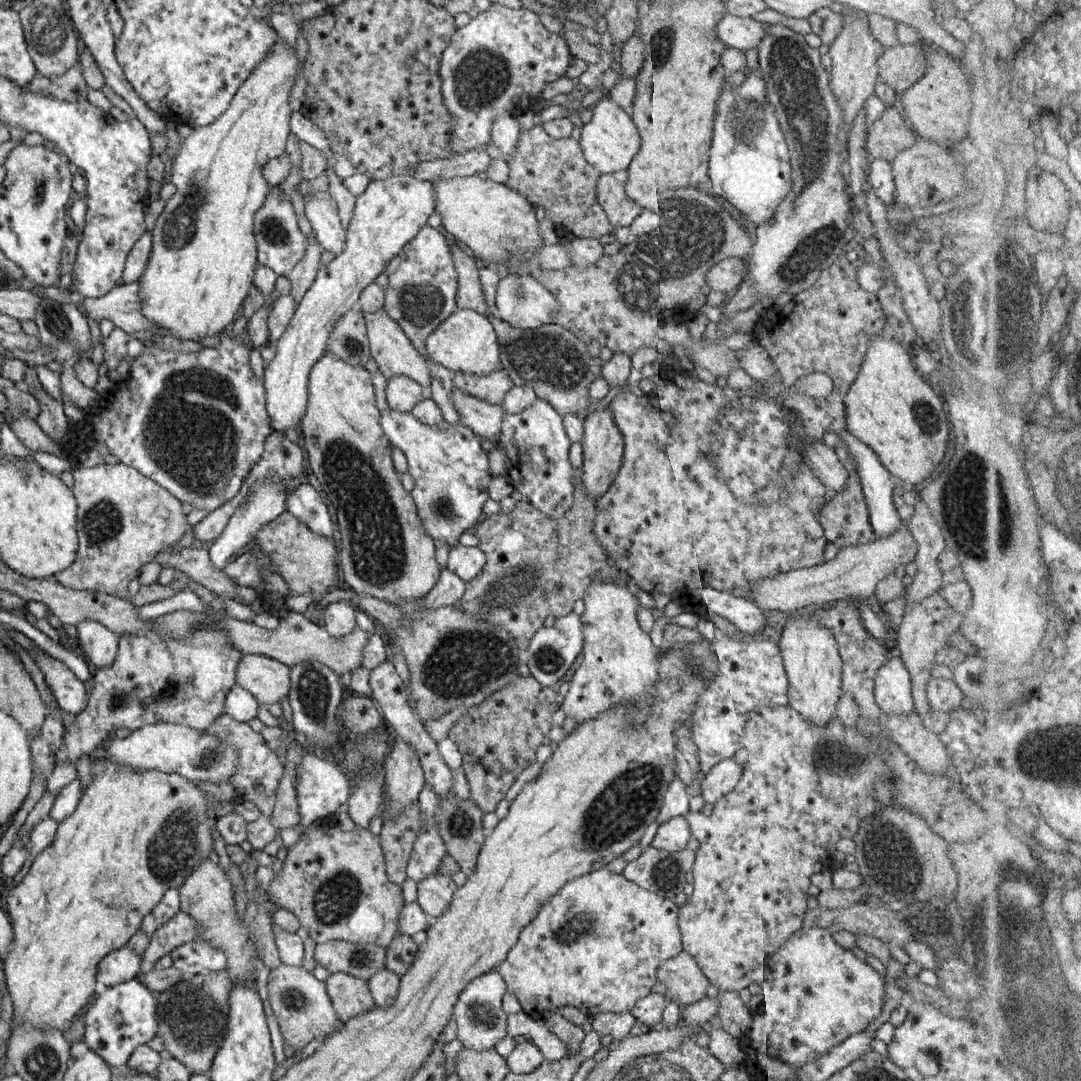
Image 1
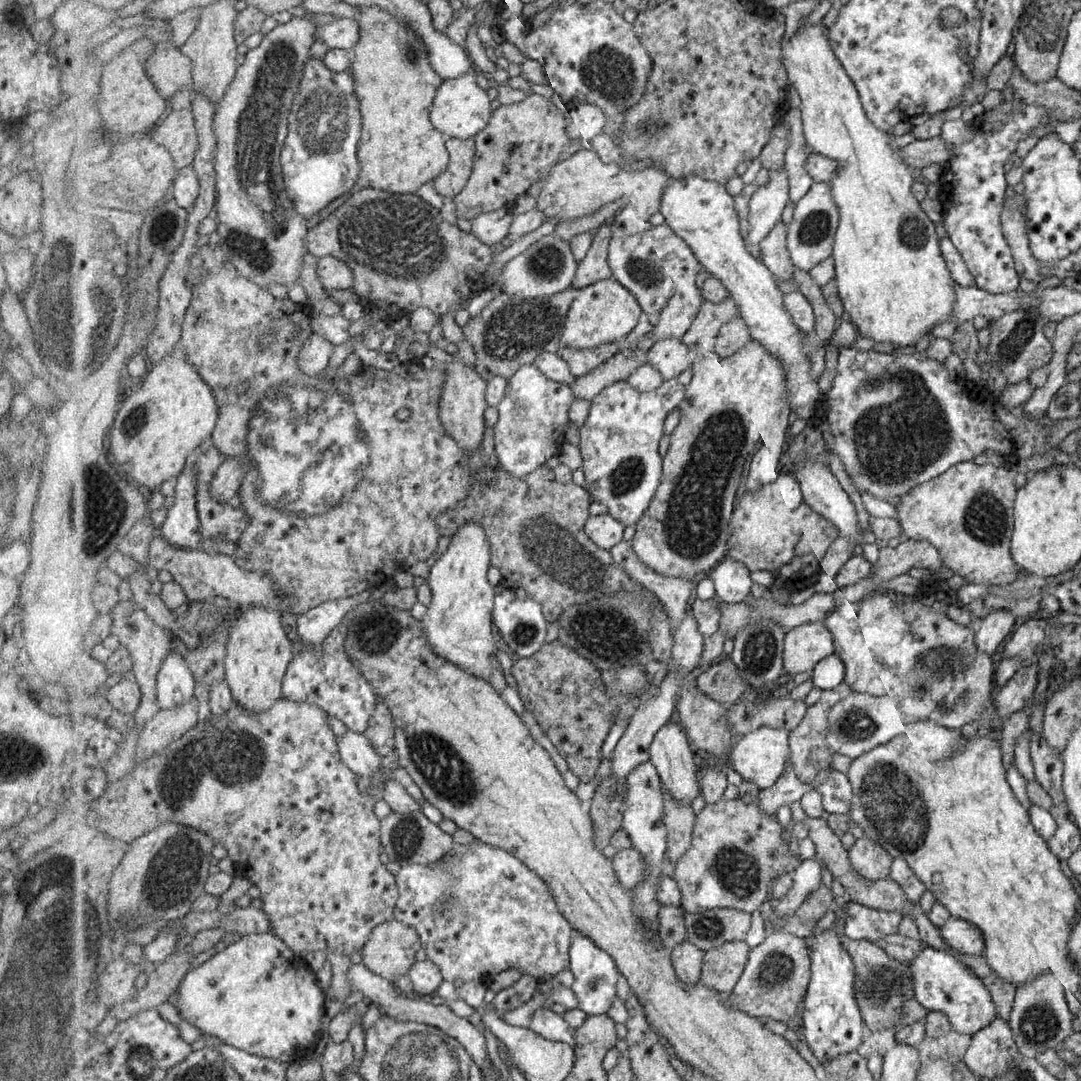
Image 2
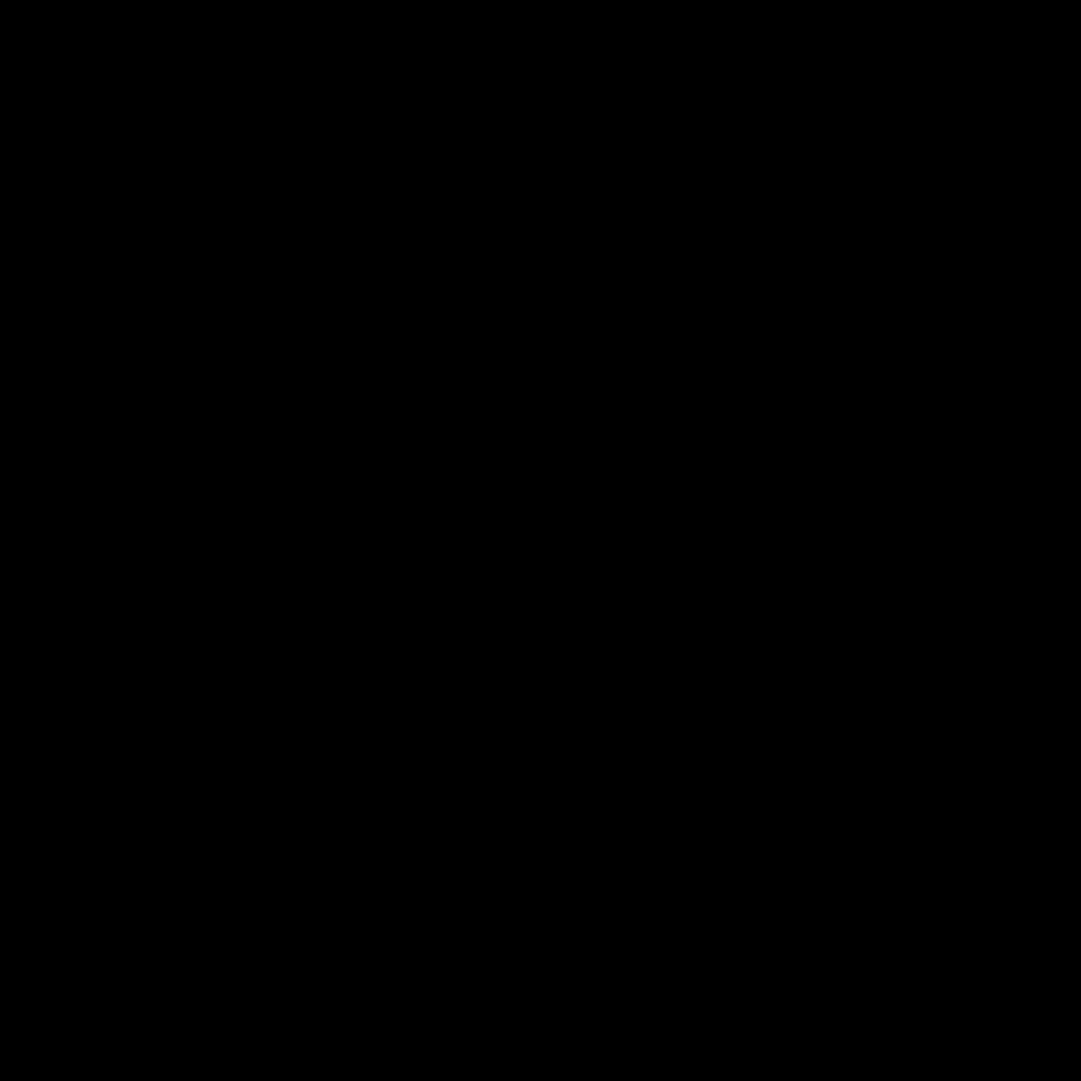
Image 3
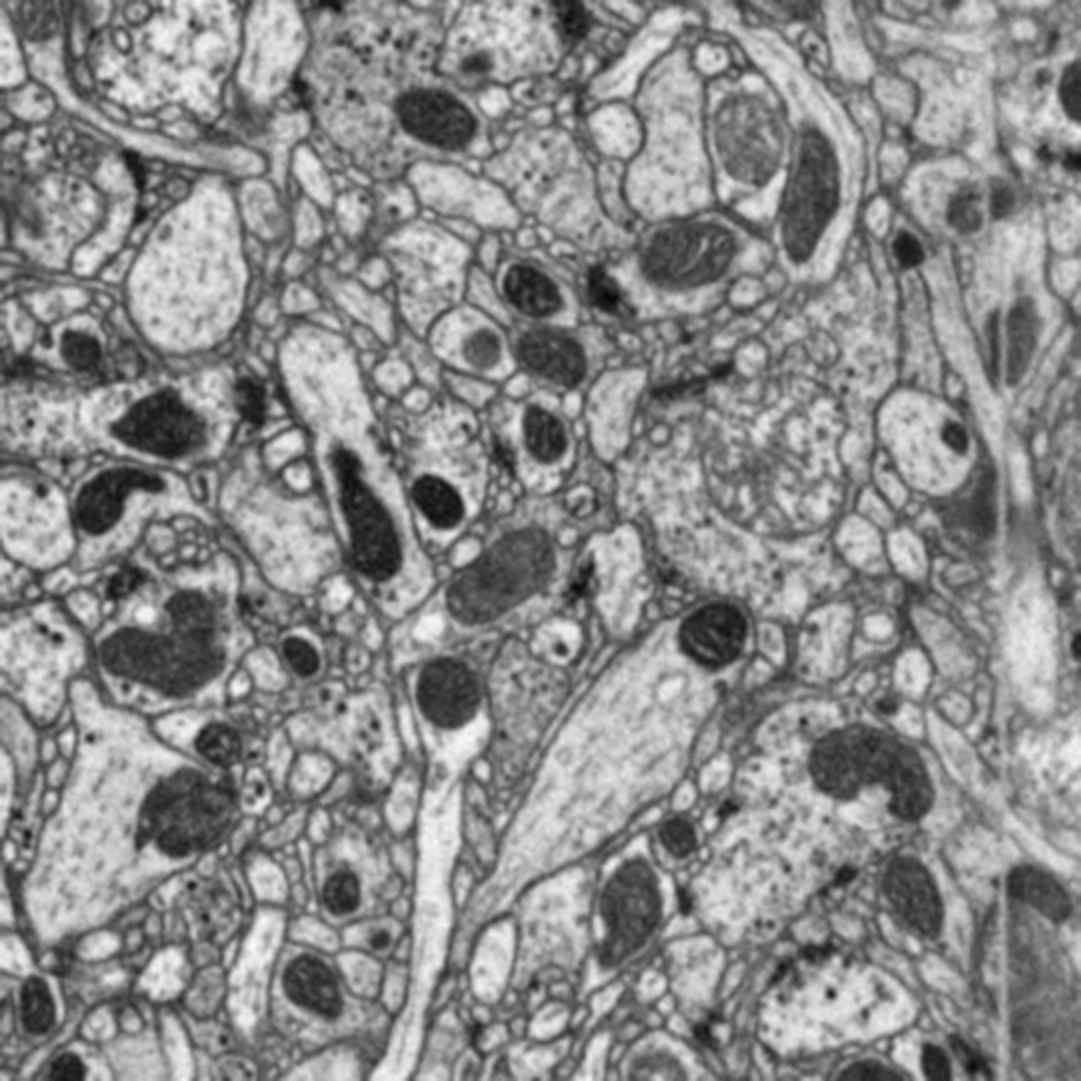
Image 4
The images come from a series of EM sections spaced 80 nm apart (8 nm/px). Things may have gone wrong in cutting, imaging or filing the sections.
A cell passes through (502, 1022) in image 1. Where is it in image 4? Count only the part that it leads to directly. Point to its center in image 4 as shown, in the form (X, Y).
(490, 968)

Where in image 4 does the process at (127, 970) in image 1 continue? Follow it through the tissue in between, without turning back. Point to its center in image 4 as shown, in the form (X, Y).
(102, 944)

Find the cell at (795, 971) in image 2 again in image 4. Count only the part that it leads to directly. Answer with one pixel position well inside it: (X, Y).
(310, 1004)

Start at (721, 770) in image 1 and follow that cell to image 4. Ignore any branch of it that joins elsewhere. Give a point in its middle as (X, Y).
(718, 771)

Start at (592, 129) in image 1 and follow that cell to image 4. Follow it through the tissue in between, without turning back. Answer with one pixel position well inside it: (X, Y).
(616, 129)

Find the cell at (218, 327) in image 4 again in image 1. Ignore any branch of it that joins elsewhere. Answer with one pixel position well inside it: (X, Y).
(203, 260)

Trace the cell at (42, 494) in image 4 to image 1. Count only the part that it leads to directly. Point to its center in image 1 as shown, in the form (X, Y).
(31, 516)

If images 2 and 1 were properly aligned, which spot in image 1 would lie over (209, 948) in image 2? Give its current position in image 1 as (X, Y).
(861, 946)

